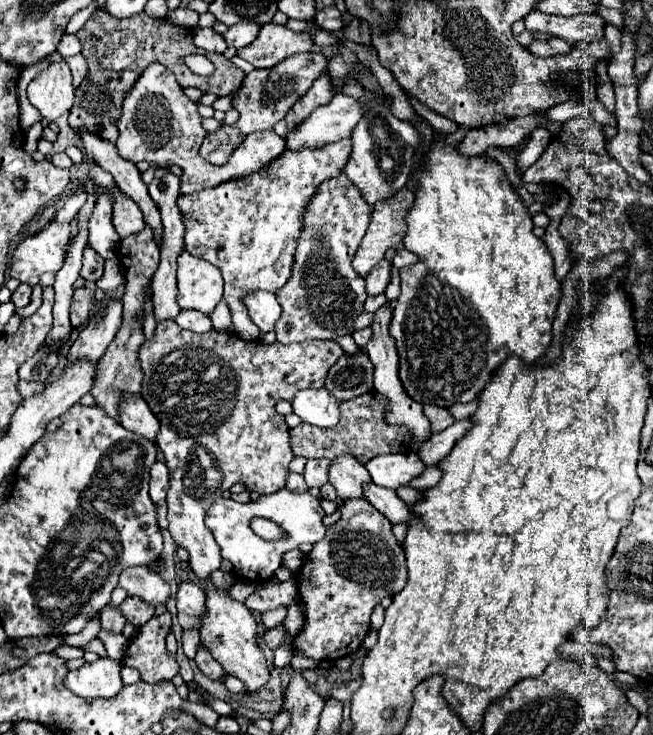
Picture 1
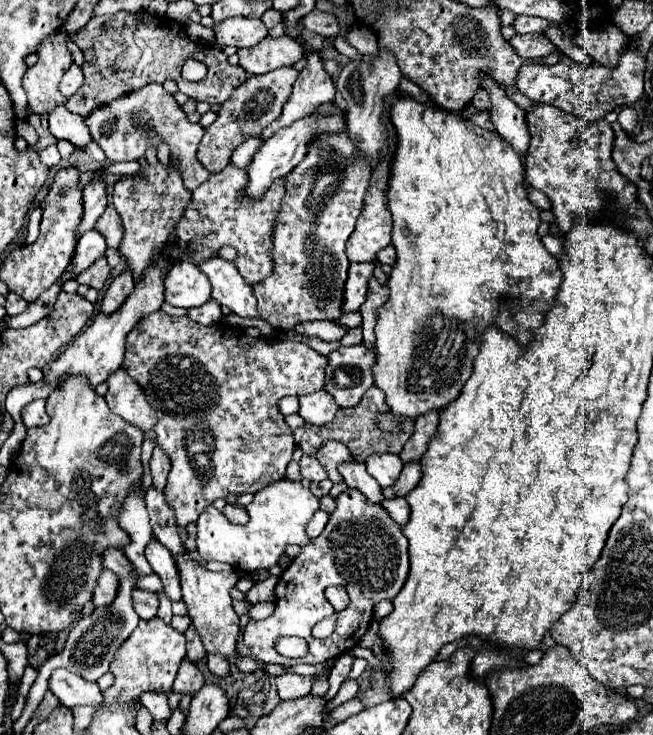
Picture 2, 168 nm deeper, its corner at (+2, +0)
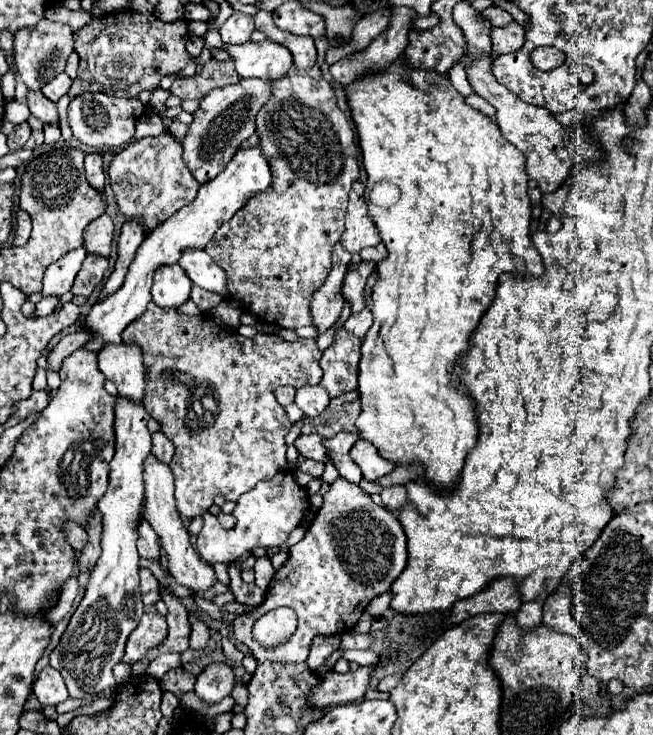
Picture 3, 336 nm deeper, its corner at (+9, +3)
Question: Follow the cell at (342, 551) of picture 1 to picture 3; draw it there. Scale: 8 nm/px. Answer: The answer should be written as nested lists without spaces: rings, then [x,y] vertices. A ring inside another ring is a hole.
[[[338,478],[324,494],[324,504],[306,530],[306,536],[290,548],[288,562],[274,574],[266,600],[254,612],[234,618],[234,636],[248,646],[258,662],[304,662],[314,636],[350,632],[370,600],[388,592],[404,568],[406,534],[398,518],[376,506],[360,486]],[[280,606],[288,606],[298,614],[298,630],[286,642],[264,648],[250,638],[252,626],[260,616]]]

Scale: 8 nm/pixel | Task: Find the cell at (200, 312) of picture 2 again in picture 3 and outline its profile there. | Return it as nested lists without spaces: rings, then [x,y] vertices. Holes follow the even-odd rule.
[[[192,286],[190,300],[196,302],[204,312],[210,312],[212,306],[220,304],[224,298],[220,298],[220,294],[212,294],[210,290],[200,290],[200,286]]]

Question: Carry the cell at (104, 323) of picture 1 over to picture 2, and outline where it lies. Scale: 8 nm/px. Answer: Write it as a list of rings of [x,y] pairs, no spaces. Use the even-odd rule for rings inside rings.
[[[123,271],[117,279],[111,281],[109,289],[105,291],[99,313],[101,313],[101,315],[111,315],[111,313],[115,313],[115,311],[123,305],[123,301],[129,297],[129,293],[133,291],[133,287],[135,287],[135,283],[133,283],[131,273],[129,273],[129,271]]]

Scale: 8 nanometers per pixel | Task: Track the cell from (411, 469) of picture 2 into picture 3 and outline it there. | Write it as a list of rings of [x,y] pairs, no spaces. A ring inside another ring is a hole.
[[[390,486],[386,490],[380,492],[382,496],[382,504],[388,512],[398,514],[402,510],[404,504],[408,504],[408,496],[406,496],[406,488],[404,486]]]

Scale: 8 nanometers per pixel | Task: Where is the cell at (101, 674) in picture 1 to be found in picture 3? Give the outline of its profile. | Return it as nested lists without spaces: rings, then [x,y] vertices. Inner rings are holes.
[[[46,666],[38,676],[36,676],[36,682],[34,682],[34,694],[38,698],[38,702],[42,706],[48,706],[48,704],[60,704],[68,698],[68,690],[66,690],[66,684],[60,676],[58,670],[54,670],[52,666]]]

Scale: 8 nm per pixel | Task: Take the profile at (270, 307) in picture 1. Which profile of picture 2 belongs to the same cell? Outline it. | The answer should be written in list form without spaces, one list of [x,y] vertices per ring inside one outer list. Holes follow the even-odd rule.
[[[209,259],[199,265],[213,285],[213,299],[219,305],[229,307],[235,315],[255,319],[259,317],[253,289],[243,281],[237,267],[223,259]]]

